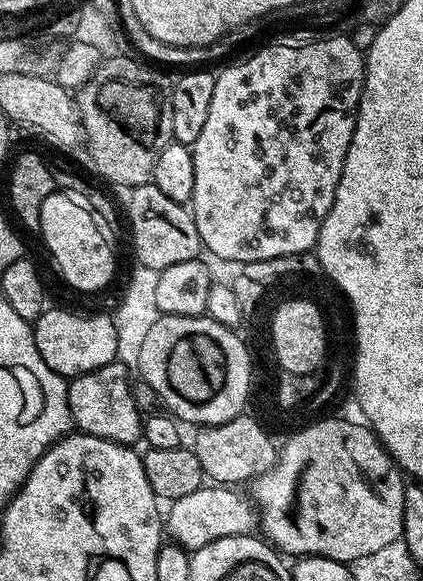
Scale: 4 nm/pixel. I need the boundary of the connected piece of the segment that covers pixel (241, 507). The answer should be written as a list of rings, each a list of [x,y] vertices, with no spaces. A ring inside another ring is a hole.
[[[202,487],[191,495],[171,502],[166,509],[166,533],[175,544],[195,551],[227,537],[243,537],[251,534],[258,525],[258,510],[247,496],[232,487]]]

